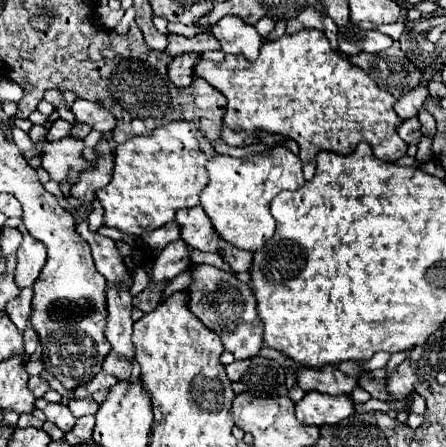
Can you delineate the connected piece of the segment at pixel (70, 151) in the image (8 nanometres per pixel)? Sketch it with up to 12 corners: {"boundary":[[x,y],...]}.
{"boundary":[[75,137],[45,143],[43,169],[57,183],[77,181],[89,161]]}

